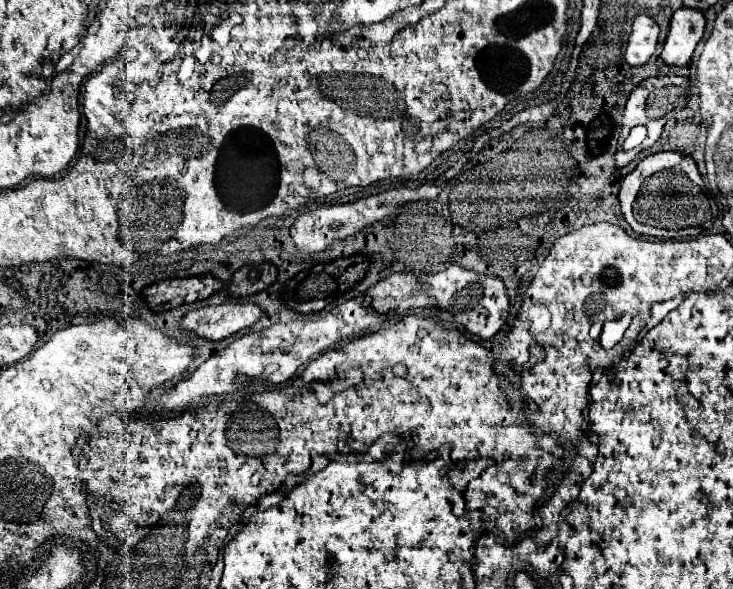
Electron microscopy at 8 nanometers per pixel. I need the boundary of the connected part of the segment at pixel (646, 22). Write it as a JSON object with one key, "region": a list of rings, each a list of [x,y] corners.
{"region":[[[642,13],[634,19],[632,33],[628,39],[628,49],[626,49],[626,61],[630,65],[646,65],[650,57],[656,51],[656,43],[660,37],[660,27],[656,25],[654,17]]]}

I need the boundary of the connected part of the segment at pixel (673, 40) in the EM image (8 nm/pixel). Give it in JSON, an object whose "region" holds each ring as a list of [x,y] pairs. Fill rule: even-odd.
{"region":[[[690,7],[678,9],[672,17],[670,33],[662,49],[664,63],[668,65],[676,63],[678,67],[686,65],[692,57],[692,51],[696,49],[698,41],[704,35],[704,27],[706,27],[704,11],[690,9]]]}

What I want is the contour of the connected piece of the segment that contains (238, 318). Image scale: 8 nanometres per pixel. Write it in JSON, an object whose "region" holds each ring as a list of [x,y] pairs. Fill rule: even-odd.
{"region":[[[218,305],[190,311],[182,317],[180,327],[198,333],[210,341],[226,339],[240,329],[254,325],[262,315],[258,305]]]}

